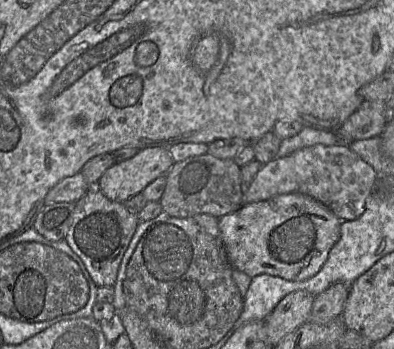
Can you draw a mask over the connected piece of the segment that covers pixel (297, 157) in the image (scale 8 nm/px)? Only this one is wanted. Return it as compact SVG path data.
M349 143L335 146L317 144L299 149L288 156L275 158L264 164L250 183L241 181L241 191L244 205L268 200L278 195L301 193L319 201L328 207L340 220L345 221L356 220L363 214L366 199L375 189L375 182L376 172L374 168L354 153L349 147Z

